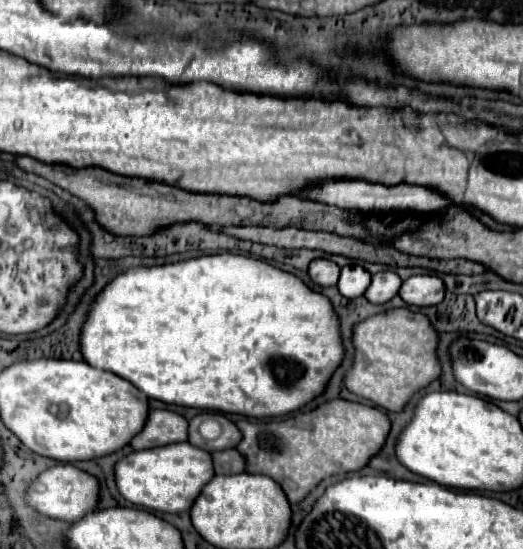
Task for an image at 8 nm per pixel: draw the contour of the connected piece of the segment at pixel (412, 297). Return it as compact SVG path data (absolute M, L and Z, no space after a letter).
M419 274L411 276L401 284L399 296L409 306L435 306L445 296L445 286L439 276L431 274Z

